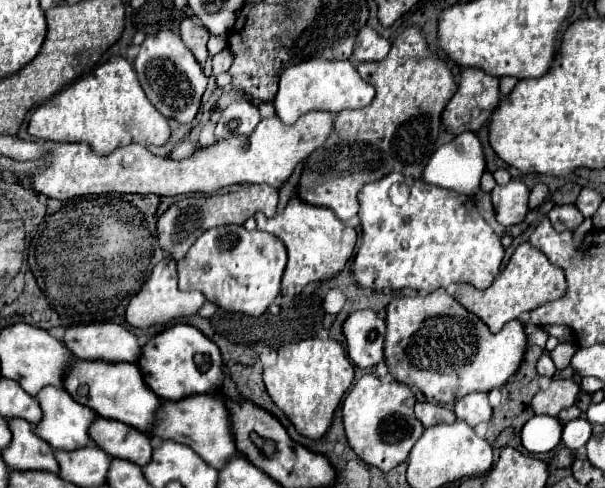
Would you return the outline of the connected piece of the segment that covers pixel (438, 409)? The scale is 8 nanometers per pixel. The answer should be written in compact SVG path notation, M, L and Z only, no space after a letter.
M418 402L416 404L416 418L428 428L428 426L434 426L434 424L440 424L440 422L456 422L456 414L446 408L446 406L440 406L440 404L430 404L430 402Z

